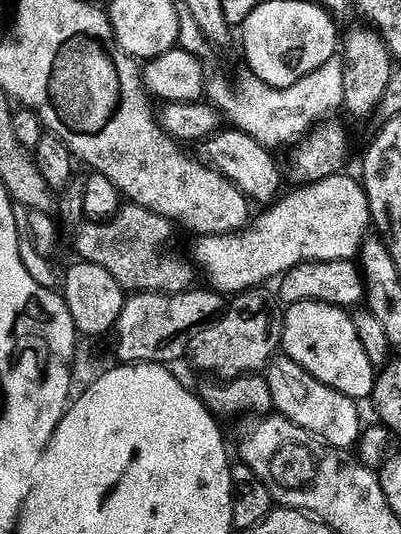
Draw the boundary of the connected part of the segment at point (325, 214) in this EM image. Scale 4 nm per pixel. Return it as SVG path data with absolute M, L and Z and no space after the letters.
M340 174L327 180L302 185L302 190L295 191L285 199L282 197L266 209L270 209L266 214L261 214L258 218L256 215L248 228L235 234L206 234L198 237L197 247L193 250L194 260L192 259L196 269L200 273L201 270L205 273L205 278L209 281L206 283L217 293L236 296L248 290L264 287L272 278L280 279L289 270L305 262L354 261L365 243L373 211L364 185L358 179L356 181L347 175Z

